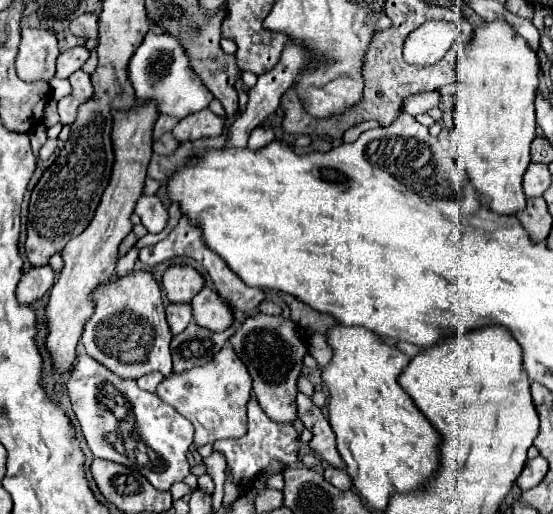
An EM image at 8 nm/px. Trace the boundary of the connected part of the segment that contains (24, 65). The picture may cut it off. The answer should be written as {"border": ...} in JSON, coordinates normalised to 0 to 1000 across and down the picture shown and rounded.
{"border":[[[40,58],[36,101],[29,109],[29,144],[47,160],[90,160],[98,152],[98,125],[105,113],[101,70],[83,58]]]}

